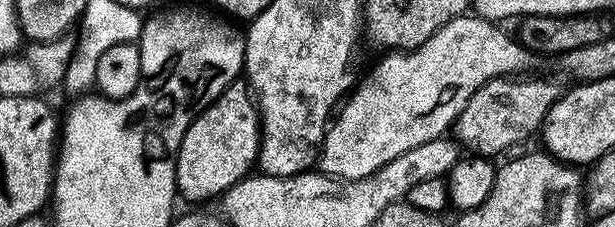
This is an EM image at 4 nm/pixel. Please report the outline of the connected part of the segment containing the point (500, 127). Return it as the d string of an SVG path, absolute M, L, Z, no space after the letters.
M534 75L498 76L484 82L484 86L468 98L464 110L452 125L457 143L463 149L476 150L479 156L494 158L497 152L516 147L533 132L535 135L544 124L549 108L558 100L560 88L544 77Z

